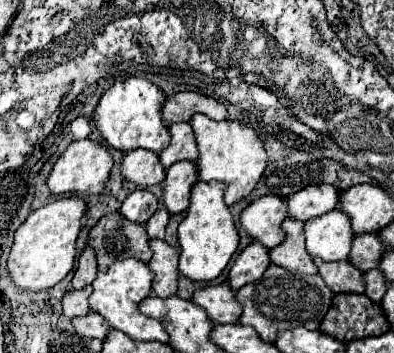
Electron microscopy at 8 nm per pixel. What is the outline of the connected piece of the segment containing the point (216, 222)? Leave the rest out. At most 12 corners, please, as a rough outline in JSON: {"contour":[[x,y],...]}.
{"contour":[[197,182],[179,224],[179,272],[215,280],[239,234],[225,184]]}

